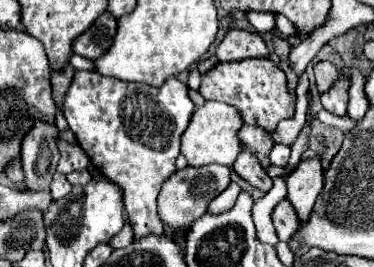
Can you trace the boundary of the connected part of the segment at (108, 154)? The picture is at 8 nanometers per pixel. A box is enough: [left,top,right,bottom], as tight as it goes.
[64,71,194,239]

